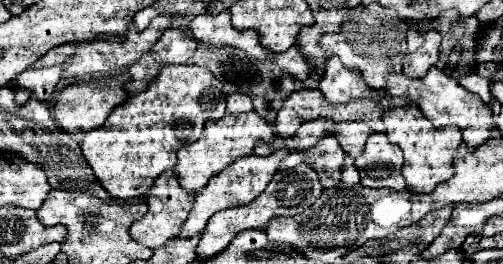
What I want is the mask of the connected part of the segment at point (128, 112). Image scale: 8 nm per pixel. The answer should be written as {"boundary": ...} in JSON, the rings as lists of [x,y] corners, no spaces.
{"boundary":[[[168,64],[168,66],[162,66],[162,68],[160,68],[158,76],[148,84],[148,90],[144,90],[144,92],[140,92],[140,94],[128,96],[128,100],[126,100],[124,104],[116,106],[116,108],[110,112],[110,116],[108,116],[106,122],[104,122],[104,126],[100,126],[100,128],[90,130],[90,132],[84,134],[82,154],[84,154],[84,158],[88,160],[88,164],[92,166],[94,174],[96,174],[96,178],[100,180],[100,184],[104,186],[104,190],[106,190],[112,198],[120,198],[120,200],[138,198],[138,196],[144,196],[144,194],[150,190],[150,186],[154,184],[154,180],[156,180],[164,170],[172,170],[172,168],[176,166],[176,162],[178,162],[178,160],[176,160],[176,152],[178,152],[182,146],[188,146],[190,142],[194,142],[196,138],[200,138],[202,126],[204,126],[208,120],[212,120],[212,118],[222,118],[224,114],[226,114],[226,94],[222,94],[222,90],[220,90],[220,80],[216,80],[210,70],[206,70],[204,66],[196,66],[196,64]]]}

